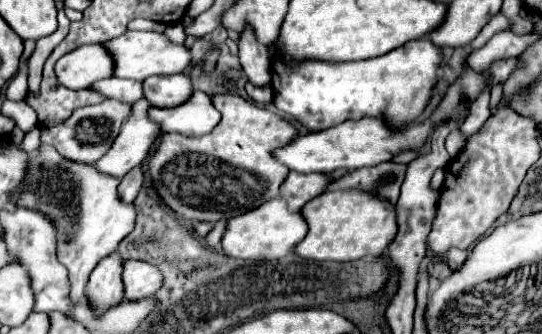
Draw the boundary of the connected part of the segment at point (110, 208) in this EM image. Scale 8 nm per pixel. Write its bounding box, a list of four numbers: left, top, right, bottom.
[20,145,134,303]

